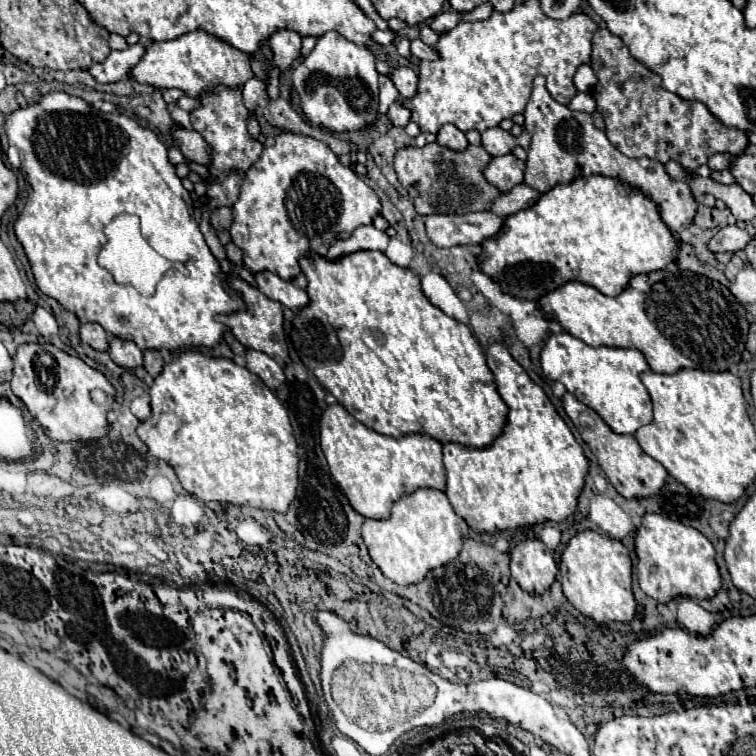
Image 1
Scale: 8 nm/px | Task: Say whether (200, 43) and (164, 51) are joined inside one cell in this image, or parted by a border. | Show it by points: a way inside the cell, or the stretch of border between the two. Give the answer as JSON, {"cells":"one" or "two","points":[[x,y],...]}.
{"cells":"one","points":[[182,43]]}

